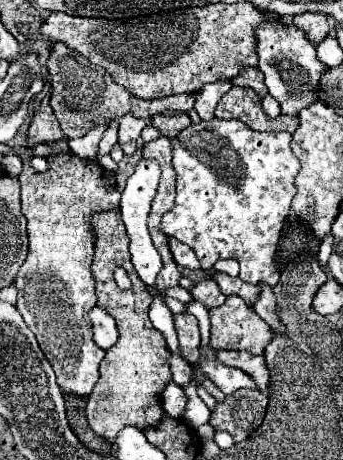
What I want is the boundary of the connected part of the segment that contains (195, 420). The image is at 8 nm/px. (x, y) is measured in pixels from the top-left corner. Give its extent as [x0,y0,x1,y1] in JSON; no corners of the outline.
[185,377,209,429]

